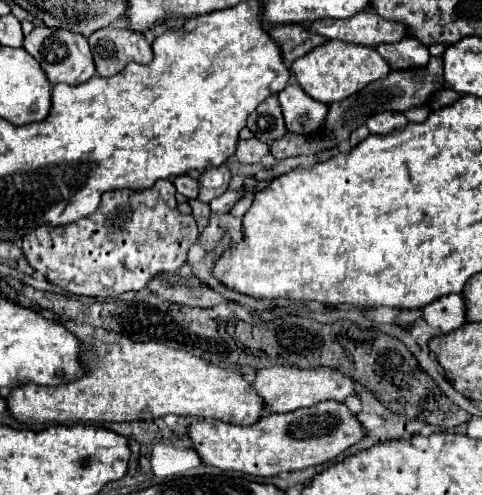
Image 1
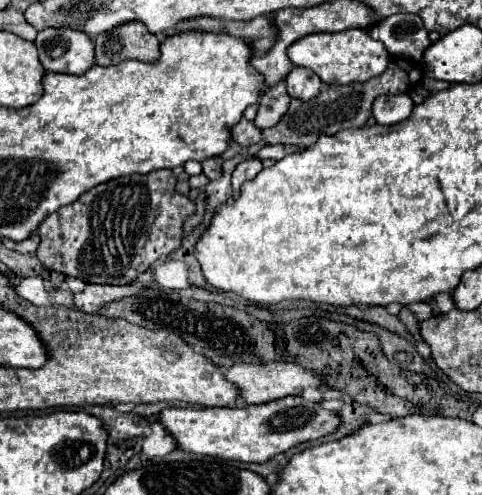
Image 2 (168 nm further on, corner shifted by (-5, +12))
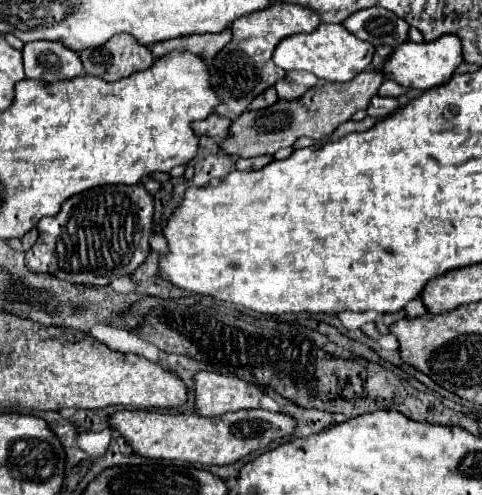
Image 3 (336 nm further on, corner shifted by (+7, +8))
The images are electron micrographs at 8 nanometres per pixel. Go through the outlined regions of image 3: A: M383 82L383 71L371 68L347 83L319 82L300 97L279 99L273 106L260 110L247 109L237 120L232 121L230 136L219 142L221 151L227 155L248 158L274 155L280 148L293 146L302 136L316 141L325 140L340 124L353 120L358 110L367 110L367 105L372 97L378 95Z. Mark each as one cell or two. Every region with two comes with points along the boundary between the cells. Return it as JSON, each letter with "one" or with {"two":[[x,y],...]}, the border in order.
{"A":"one"}

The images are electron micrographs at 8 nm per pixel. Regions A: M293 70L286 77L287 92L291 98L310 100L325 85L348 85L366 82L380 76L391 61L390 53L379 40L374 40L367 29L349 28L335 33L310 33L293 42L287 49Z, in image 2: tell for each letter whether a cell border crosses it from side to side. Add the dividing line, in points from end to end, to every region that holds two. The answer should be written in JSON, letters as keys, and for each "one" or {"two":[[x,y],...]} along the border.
{"A":{"two":[[293,67],[309,67],[321,79],[324,85]]}}

